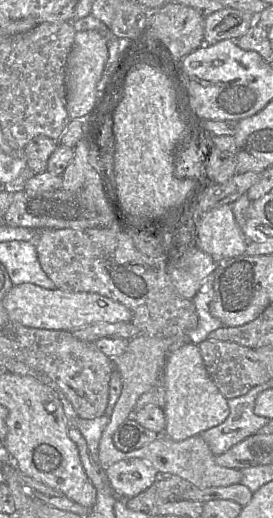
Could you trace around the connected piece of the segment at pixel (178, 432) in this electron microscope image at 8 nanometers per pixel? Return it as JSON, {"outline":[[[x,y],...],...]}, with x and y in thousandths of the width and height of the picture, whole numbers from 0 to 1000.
{"outline":[[[681,660],[612,687],[593,739],[608,755],[601,838],[637,851],[667,851],[795,822],[839,801],[832,770],[769,730],[729,668]]]}

